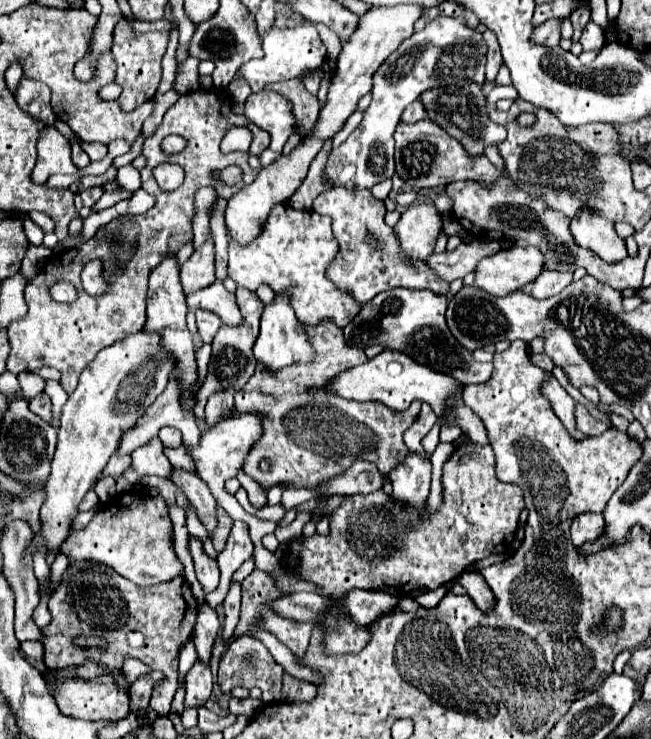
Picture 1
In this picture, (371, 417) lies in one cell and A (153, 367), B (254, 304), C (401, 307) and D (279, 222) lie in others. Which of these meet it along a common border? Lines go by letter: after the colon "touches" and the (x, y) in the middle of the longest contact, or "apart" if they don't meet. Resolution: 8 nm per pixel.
A: apart
B: touches (248, 379)
C: touches (347, 344)
D: touches (323, 320)

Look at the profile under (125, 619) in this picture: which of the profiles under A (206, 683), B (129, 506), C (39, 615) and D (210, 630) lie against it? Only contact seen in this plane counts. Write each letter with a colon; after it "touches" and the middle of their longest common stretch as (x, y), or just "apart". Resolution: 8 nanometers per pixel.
A: touches (184, 695)
B: touches (124, 576)
C: touches (50, 613)
D: touches (196, 621)

